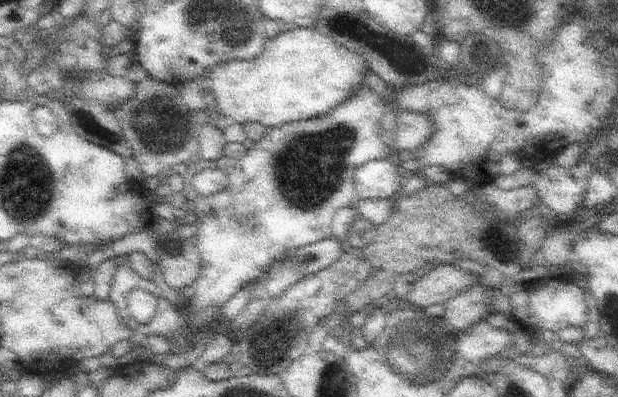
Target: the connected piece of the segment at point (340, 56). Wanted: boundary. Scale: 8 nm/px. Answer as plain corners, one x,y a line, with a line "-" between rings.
295,27
267,39
263,50
253,59
221,61
211,69
208,79
208,101
216,105
220,117
227,117
241,126
259,123
273,128
285,122
305,120
326,113
347,100
364,82
368,64
362,56
347,50
333,38
315,28

